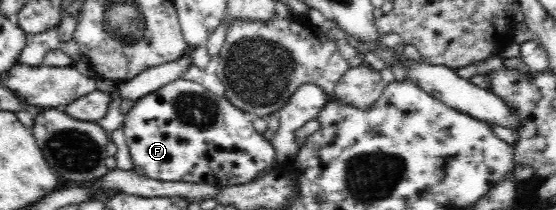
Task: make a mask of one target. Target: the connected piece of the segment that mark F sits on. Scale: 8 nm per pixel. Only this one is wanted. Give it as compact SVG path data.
M179 78L153 94L128 104L123 134L135 164L135 173L163 182L199 182L217 187L247 184L278 160L274 146L252 125L252 118L233 106L224 96L217 96L197 82Z

